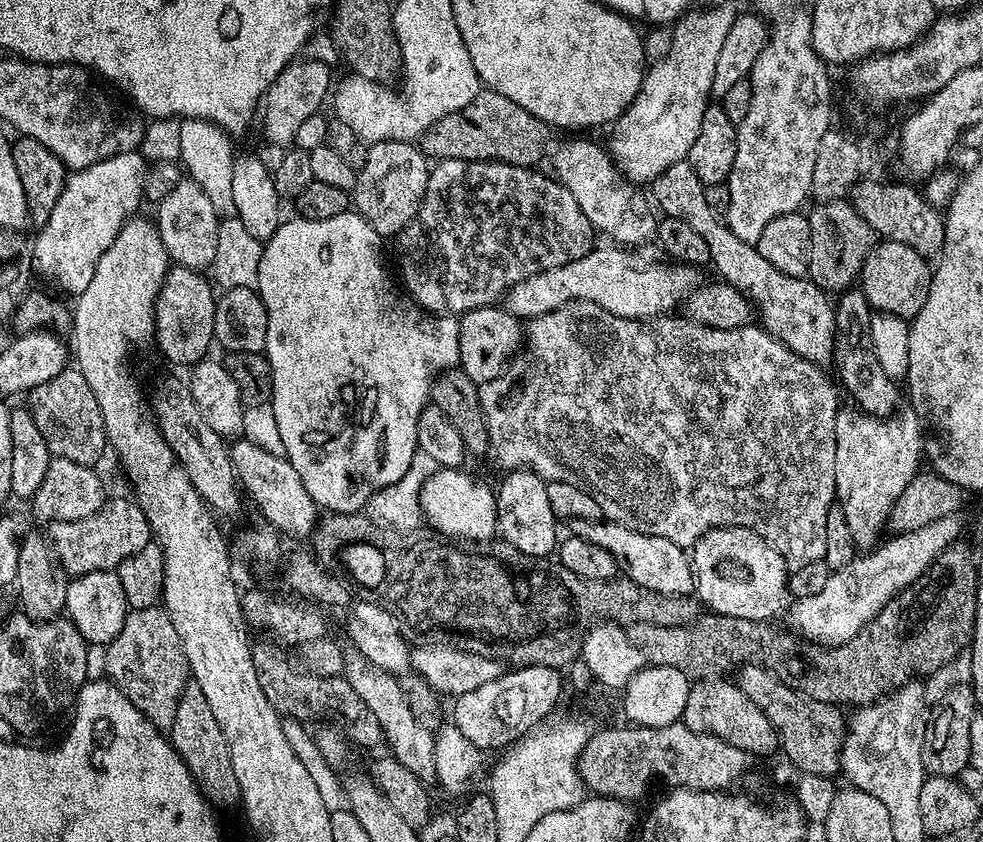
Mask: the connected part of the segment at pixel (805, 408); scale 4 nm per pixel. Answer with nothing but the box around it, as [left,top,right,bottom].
[479,300,837,565]

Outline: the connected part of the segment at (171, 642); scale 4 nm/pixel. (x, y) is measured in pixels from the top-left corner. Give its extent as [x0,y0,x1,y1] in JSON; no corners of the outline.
[105,607,190,730]

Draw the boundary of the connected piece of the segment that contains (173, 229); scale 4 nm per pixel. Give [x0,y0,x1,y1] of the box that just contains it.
[154,178,221,272]

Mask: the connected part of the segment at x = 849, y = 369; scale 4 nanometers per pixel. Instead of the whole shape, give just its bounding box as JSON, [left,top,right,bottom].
[834,290,898,419]

